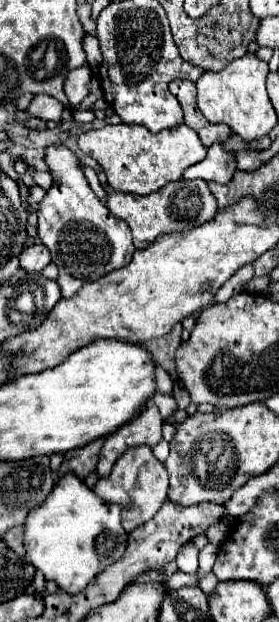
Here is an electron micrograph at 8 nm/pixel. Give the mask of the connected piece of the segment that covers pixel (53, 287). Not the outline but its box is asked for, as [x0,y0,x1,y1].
[32,274,62,314]

